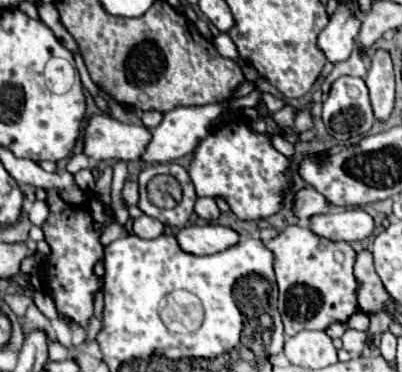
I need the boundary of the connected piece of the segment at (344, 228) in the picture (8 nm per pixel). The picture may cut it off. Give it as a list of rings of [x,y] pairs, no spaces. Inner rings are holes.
[[[360,208],[346,212],[326,212],[310,218],[310,230],[328,240],[358,242],[374,232],[374,220]]]

